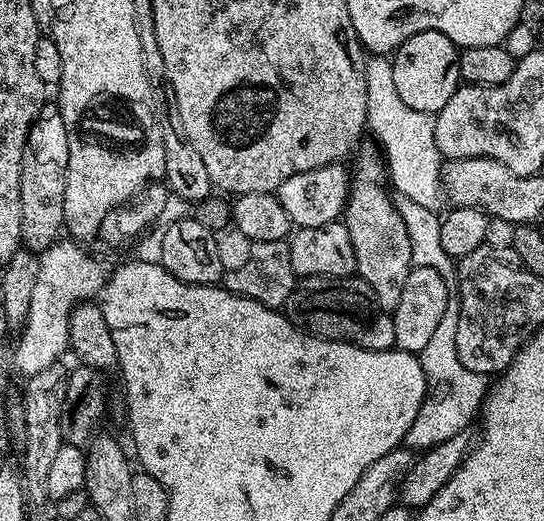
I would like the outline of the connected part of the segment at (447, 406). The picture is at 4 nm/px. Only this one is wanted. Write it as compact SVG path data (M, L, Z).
M451 297L443 310L442 320L435 333L428 339L427 345L419 354L425 374L425 396L423 405L419 405L419 417L407 429L404 446L410 452L421 453L430 447L447 441L459 433L469 431L469 422L478 418L487 394L486 376L473 373L459 361L456 353L455 333L459 322L460 301Z

